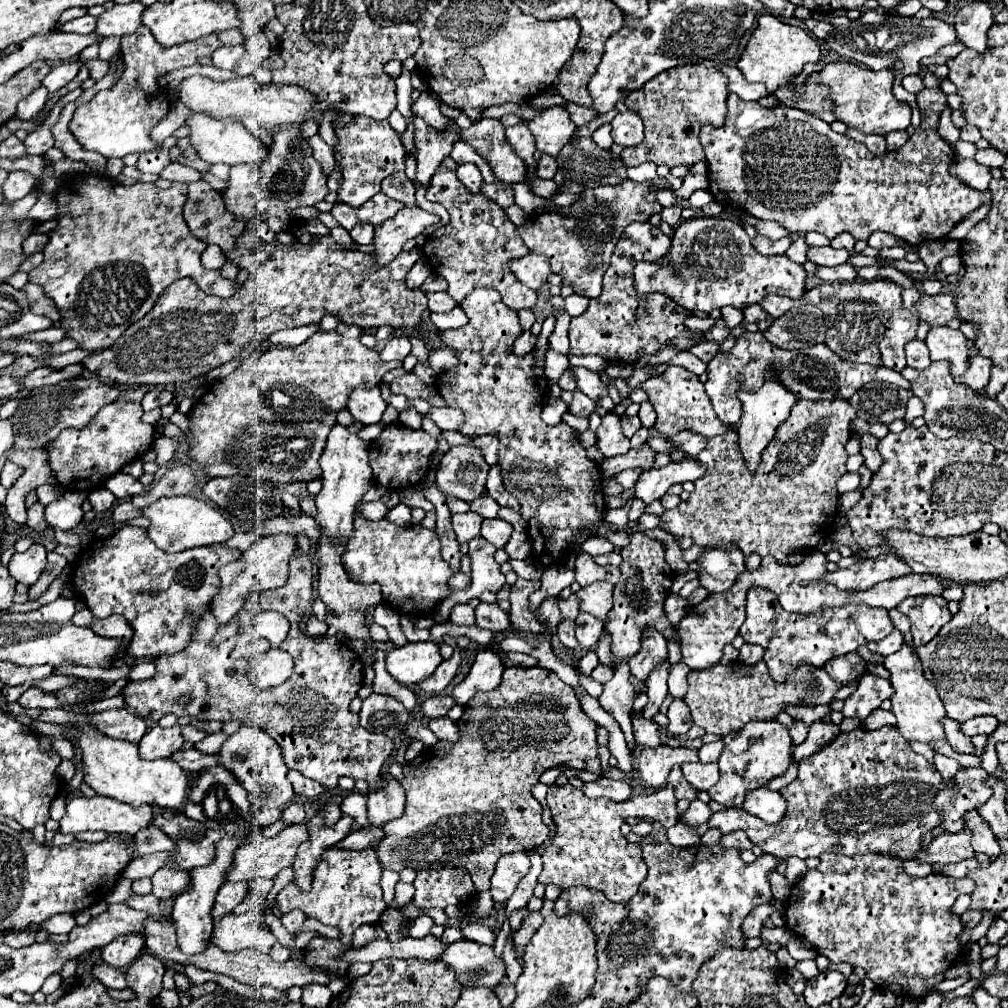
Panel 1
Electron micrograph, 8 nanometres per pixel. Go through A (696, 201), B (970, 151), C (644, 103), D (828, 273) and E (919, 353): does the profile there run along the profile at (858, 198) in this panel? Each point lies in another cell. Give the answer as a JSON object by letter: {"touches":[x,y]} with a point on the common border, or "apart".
{"A":{"touches":[711,193]},"B":{"touches":[954,151]},"C":{"touches":[713,126]},"D":"apart","E":"apart"}

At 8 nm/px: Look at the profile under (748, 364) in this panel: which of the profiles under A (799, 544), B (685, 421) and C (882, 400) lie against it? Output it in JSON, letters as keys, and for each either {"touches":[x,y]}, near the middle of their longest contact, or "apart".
{"A":{"touches":[822,400]},"B":{"touches":[714,408]},"C":{"touches":[879,381]}}

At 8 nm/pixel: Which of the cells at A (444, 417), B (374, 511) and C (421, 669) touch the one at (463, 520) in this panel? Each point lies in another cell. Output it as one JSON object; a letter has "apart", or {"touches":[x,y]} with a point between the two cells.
{"A":"apart","B":"apart","C":"apart"}

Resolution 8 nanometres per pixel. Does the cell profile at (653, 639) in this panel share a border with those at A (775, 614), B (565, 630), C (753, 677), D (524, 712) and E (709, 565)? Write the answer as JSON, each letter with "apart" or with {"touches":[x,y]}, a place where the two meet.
{"A":"apart","B":"apart","C":"apart","D":"apart","E":"apart"}

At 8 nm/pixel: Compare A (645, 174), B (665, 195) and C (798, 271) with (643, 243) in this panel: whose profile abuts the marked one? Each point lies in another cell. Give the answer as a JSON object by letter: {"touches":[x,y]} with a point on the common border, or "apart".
{"A":"apart","B":"apart","C":{"touches":[677,302]}}

